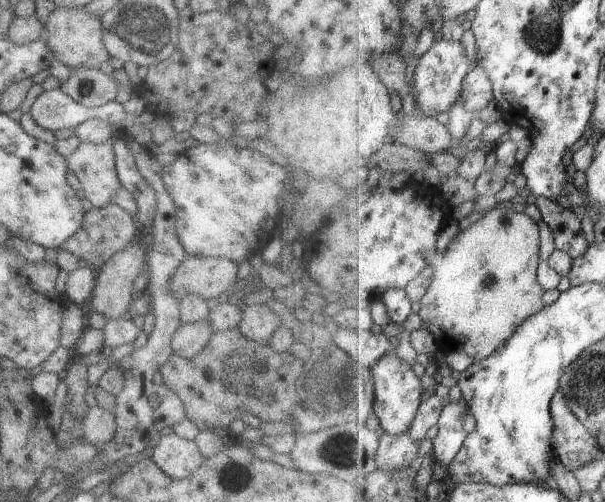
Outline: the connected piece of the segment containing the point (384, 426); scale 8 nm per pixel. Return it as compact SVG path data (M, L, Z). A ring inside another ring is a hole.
M388 354L372 367L374 373L374 424L382 434L401 436L407 433L423 403L423 383L413 366L398 355Z

